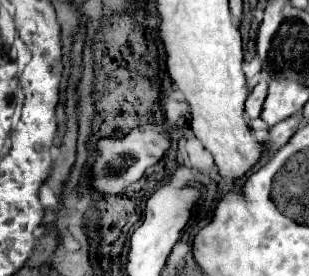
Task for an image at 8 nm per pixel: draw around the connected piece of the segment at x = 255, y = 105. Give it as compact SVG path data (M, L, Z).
M261 80L261 82L249 92L249 98L247 98L247 102L245 102L245 114L247 114L247 118L257 118L257 116L261 114L265 96L267 96L267 80Z

